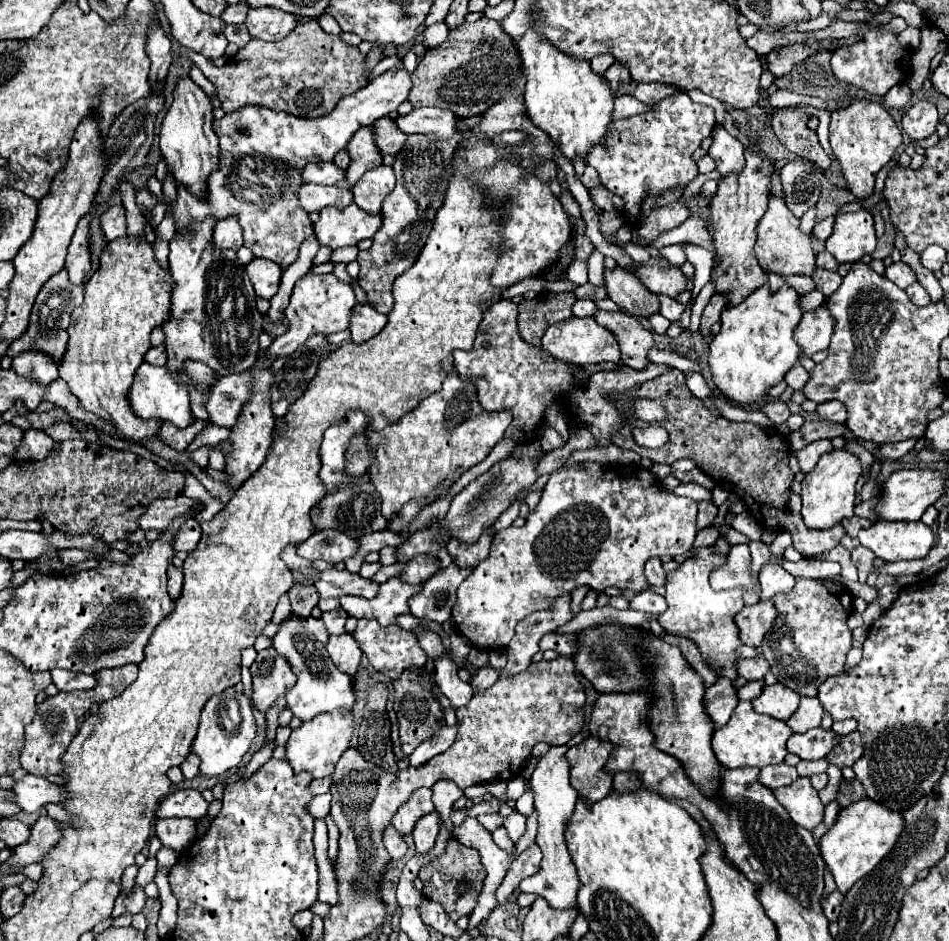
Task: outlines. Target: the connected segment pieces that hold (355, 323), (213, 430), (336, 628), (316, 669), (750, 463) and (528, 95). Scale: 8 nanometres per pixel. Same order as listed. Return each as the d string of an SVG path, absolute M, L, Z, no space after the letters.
M358 303L352 309L352 321L350 321L350 331L352 331L352 341L362 343L378 335L386 325L386 315L378 313L370 305Z
M209 424L204 428L184 451L187 454L192 453L204 445L216 445L226 440L230 435L230 428L218 427L214 424Z
M338 609L338 611L328 611L328 613L322 613L322 621L324 621L324 625L326 625L326 629L328 629L328 633L330 635L342 635L342 633L346 633L346 629L344 629L344 623L346 623L346 611L342 611L342 609Z
M290 615L290 621L280 625L280 631L274 635L272 645L278 653L282 653L288 659L288 663L292 665L292 671L298 675L296 685L286 691L286 703L288 703L288 709L294 713L294 717L302 721L312 721L318 713L332 713L336 709L344 713L354 711L356 695L354 695L350 675L338 671L338 667L330 661L326 647L320 641L316 641L298 623L296 615Z
M670 369L662 373L660 377L650 379L632 391L632 399L642 399L642 397L650 397L652 401L658 401L666 409L666 421L644 423L644 421L638 421L636 417L630 417L628 419L630 425L632 427L648 427L648 425L664 427L670 435L668 443L664 443L658 449L640 447L634 441L632 431L624 427L614 435L614 445L636 451L640 457L648 457L654 463L672 465L678 459L692 459L698 469L708 473L712 479L720 479L722 485L730 493L736 493L746 503L750 515L754 515L754 519L762 527L790 531L794 541L792 545L796 551L802 553L802 557L820 555L840 543L840 539L844 537L842 523L834 525L834 529L810 531L806 529L800 515L794 515L788 511L786 501L790 495L790 483L794 479L794 473L788 467L790 445L788 445L788 439L782 437L776 429L762 429L752 423L734 423L724 417L712 415L702 405L702 401L690 393L690 389L684 383L684 373L678 369Z
M532 29L518 39L518 51L526 75L524 101L530 121L548 133L548 137L560 145L568 159L574 159L576 155L586 157L594 145L604 141L608 123L612 121L610 113L614 97L610 93L610 83L606 77L594 73L590 63L566 57L566 53L554 49L546 37L538 37Z

